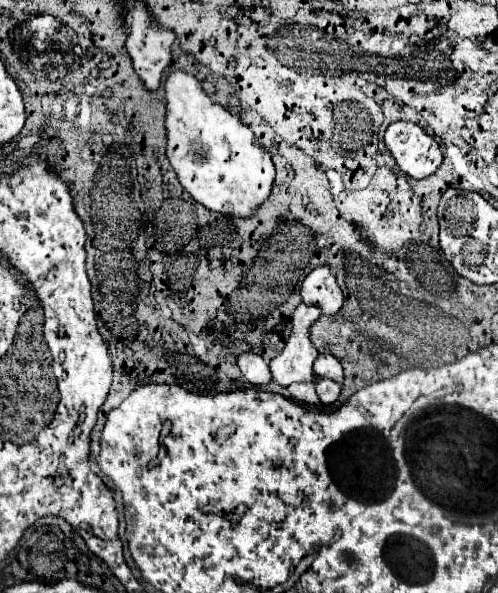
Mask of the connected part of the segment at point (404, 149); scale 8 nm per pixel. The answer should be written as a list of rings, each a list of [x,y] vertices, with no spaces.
[[[394,121],[384,135],[386,149],[392,153],[398,169],[414,179],[426,179],[443,162],[440,145],[420,125]]]

